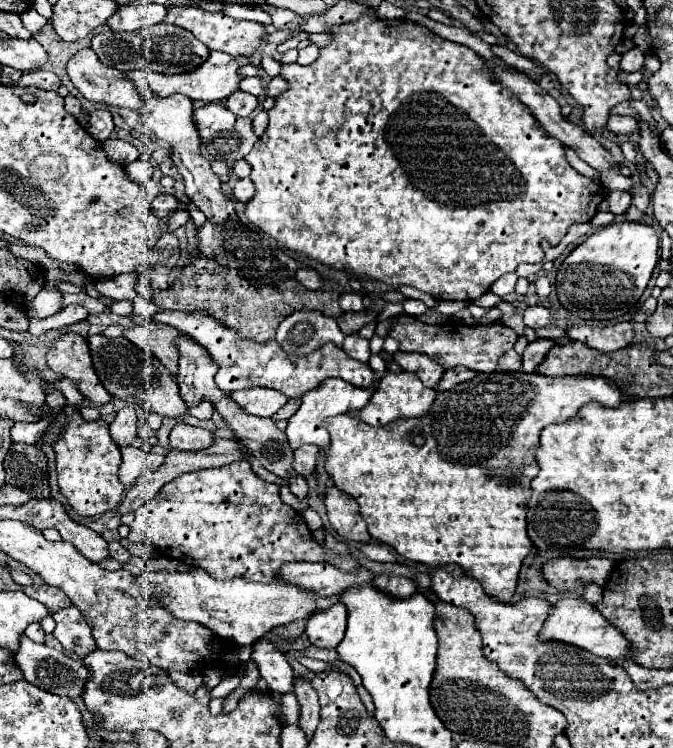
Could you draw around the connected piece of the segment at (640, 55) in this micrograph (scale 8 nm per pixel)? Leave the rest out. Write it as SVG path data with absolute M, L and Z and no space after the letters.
M634 46L632 50L628 50L624 56L622 56L622 62L620 62L620 68L626 70L626 72L636 72L636 70L642 70L644 66L644 52Z

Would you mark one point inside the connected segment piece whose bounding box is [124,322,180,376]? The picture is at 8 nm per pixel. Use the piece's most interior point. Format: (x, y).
(159, 339)

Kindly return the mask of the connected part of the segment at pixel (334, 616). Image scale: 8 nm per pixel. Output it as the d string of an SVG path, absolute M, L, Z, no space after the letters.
M334 604L332 608L318 612L306 620L304 632L308 634L312 646L316 648L336 648L344 638L346 630L346 608L344 604Z

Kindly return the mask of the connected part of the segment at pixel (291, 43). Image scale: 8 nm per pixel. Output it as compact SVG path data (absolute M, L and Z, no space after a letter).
M297 32L291 38L289 38L285 42L281 43L280 45L278 45L277 51L280 54L283 54L286 51L288 51L289 49L294 49L297 47L298 43L301 40L307 39L308 36L309 36L309 33L307 33L307 32Z

